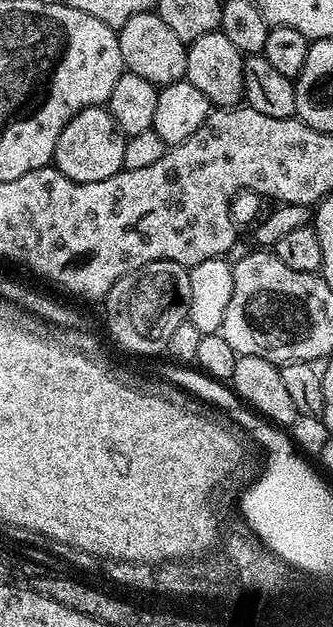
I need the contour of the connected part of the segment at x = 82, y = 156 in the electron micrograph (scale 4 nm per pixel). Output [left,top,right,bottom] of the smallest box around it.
[52,106,126,181]

